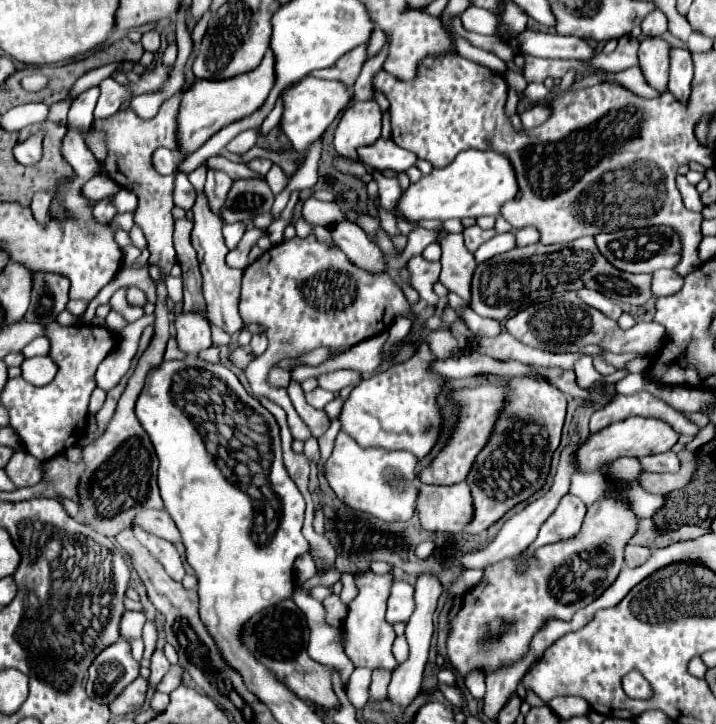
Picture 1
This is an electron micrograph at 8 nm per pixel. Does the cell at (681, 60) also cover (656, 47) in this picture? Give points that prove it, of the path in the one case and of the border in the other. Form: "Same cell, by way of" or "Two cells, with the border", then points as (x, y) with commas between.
Two cells, with the border (667, 91), (671, 62), (671, 58), (669, 57), (669, 55), (674, 45)

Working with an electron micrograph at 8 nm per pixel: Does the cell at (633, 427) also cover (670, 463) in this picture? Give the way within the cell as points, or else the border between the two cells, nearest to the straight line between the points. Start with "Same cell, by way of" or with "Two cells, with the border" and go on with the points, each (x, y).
Two cells, with the border (637, 460), (643, 458), (644, 456), (651, 456), (654, 454), (661, 454), (670, 451)

